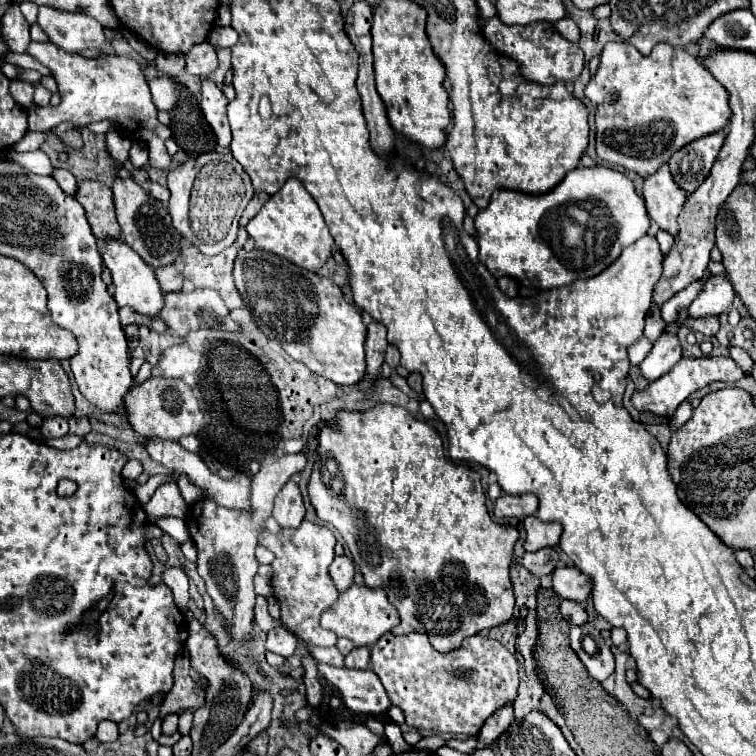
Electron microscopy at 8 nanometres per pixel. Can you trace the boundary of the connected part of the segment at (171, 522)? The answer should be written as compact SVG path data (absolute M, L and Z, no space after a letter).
M165 518L165 520L159 520L157 526L163 532L167 532L171 538L175 538L179 544L189 540L189 532L185 528L185 520L183 518Z

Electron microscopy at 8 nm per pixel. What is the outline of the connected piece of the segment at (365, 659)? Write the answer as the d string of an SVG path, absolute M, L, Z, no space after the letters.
M353 648L353 650L345 656L345 666L347 666L347 668L365 670L365 668L369 668L369 660L371 660L369 648Z

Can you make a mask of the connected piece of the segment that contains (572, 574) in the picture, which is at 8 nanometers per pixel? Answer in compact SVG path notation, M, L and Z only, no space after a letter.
M557 566L553 570L551 578L553 578L551 588L561 600L583 602L583 600L587 600L589 592L591 592L591 580L583 572L579 572L577 568Z

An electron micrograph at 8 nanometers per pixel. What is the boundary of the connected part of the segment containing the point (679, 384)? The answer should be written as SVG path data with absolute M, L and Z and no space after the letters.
M683 356L675 368L671 372L667 372L665 376L657 378L653 384L649 384L645 390L641 392L635 392L631 402L637 410L643 410L643 412L653 412L657 416L665 416L665 418L671 418L677 410L677 406L687 400L693 392L705 388L707 384L711 382L737 382L745 376L745 372L731 360L731 358L725 358L725 356L717 356L717 358L711 358L711 356L701 356L701 358L687 358Z

